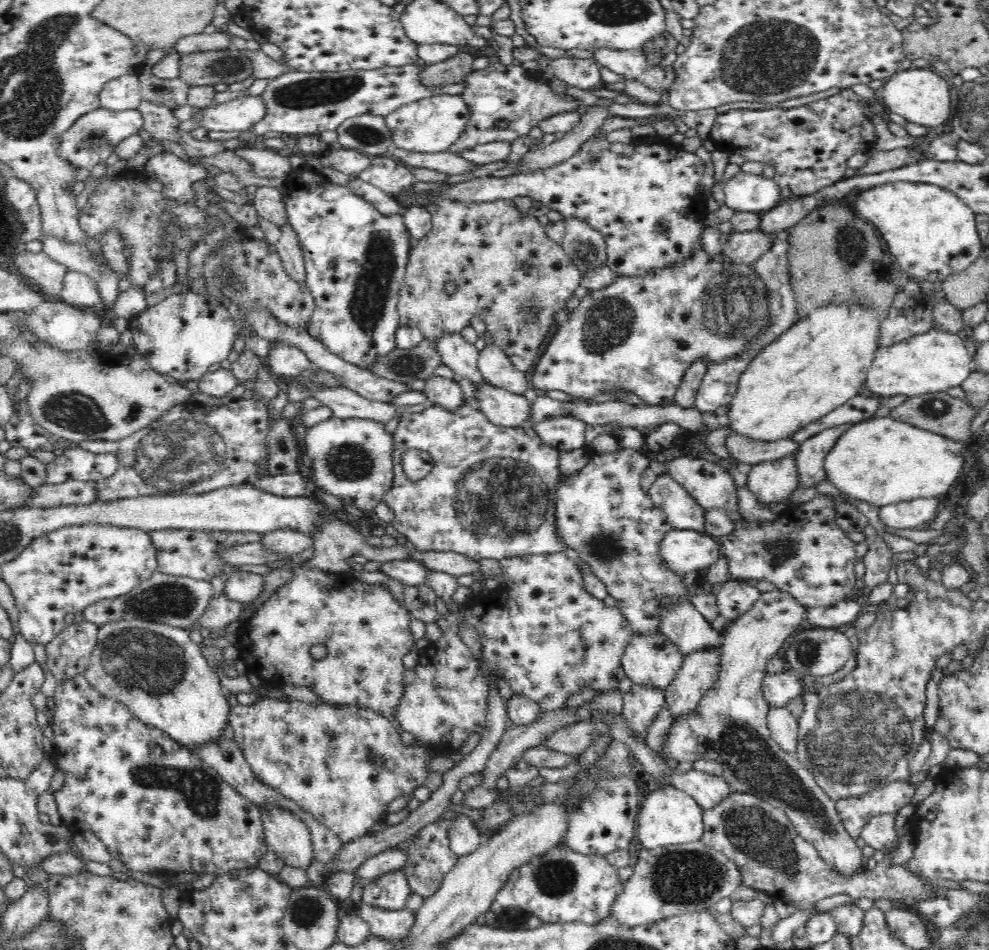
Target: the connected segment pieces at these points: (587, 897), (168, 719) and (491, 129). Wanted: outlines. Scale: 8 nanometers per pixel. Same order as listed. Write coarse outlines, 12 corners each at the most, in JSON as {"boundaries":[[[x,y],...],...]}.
{"boundaries":[[[554,847],[510,870],[491,911],[595,924],[623,885],[605,857]],[[99,625],[82,676],[200,752],[231,708],[187,629]],[[521,65],[464,76],[470,116],[450,152],[509,143],[578,110]]]}

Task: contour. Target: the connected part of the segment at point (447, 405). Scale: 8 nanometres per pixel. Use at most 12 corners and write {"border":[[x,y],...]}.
{"border":[[434,376],[422,391],[427,404],[456,412],[466,404],[457,379]]}

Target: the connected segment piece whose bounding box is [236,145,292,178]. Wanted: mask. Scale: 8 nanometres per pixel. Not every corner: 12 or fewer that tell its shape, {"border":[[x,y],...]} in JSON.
{"border":[[236,149],[262,177],[286,177],[287,157],[273,149]]}

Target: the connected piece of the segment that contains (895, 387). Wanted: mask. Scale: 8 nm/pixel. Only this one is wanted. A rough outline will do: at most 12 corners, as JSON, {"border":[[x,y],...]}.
{"border":[[964,336],[880,345],[863,386],[910,398],[961,386]]}

